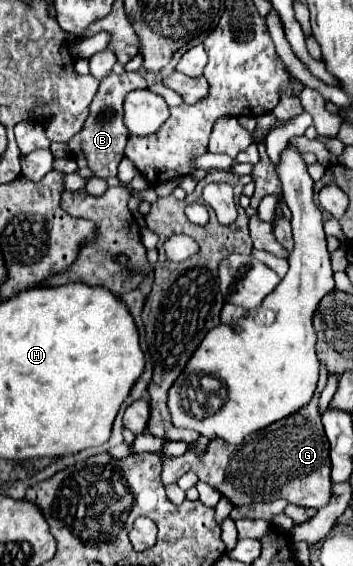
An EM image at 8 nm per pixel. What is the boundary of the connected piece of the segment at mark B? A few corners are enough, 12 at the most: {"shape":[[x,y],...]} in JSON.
{"shape":[[140,72],[106,76],[68,142],[100,178],[116,176],[128,128],[122,102]]}

